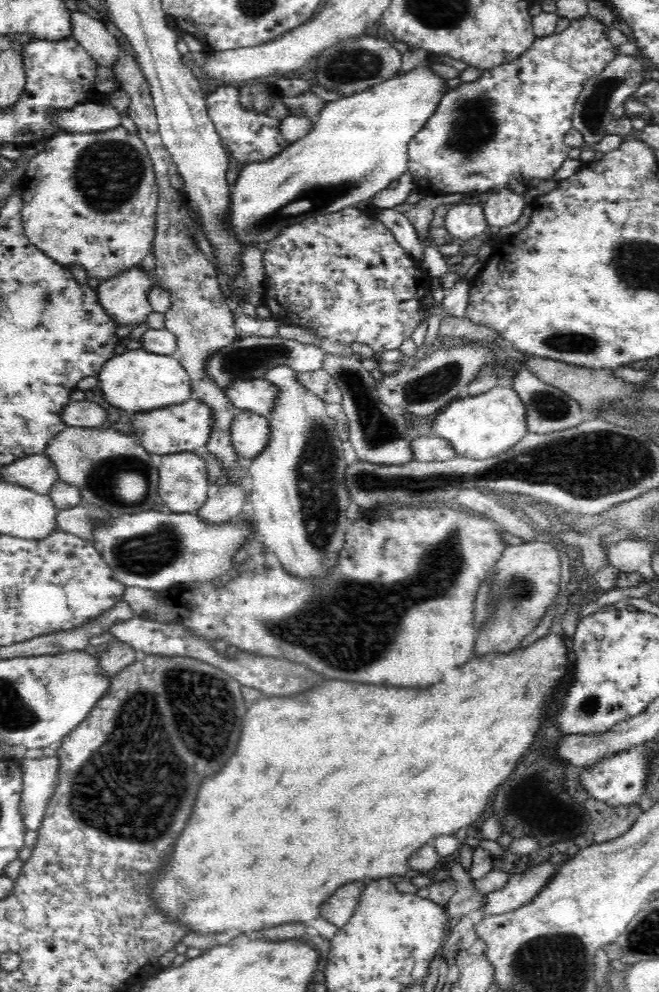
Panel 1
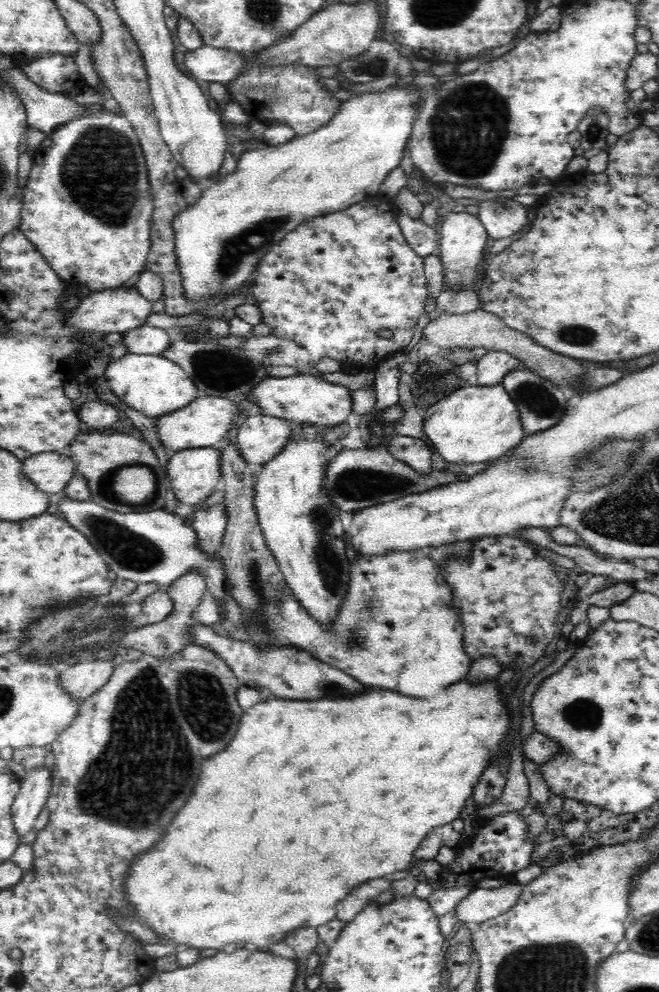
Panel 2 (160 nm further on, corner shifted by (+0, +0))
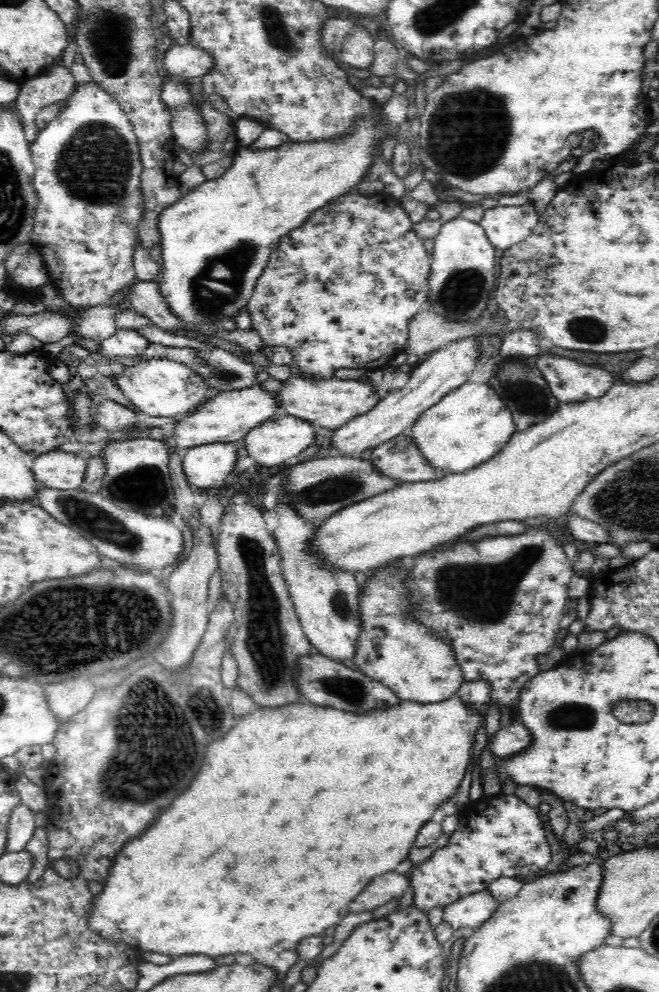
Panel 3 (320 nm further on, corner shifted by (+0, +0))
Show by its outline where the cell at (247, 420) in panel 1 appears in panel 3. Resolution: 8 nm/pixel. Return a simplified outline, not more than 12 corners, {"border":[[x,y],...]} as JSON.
{"border":[[281,414],[241,444],[258,464],[281,465],[314,444],[311,422]]}

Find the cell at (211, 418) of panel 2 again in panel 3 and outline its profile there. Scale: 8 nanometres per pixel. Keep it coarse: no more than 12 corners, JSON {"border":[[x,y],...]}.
{"border":[[259,385],[218,393],[177,416],[179,451],[241,443],[281,415]]}

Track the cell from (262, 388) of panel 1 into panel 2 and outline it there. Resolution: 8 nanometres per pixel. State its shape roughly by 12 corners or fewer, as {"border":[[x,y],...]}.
{"border":[[320,376],[270,377],[248,396],[264,415],[318,428],[352,414],[352,391]]}

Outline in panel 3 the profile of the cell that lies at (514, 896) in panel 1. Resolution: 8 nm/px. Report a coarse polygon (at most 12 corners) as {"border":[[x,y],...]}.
{"border":[[487,890],[443,908],[443,922],[478,929],[500,904]]}

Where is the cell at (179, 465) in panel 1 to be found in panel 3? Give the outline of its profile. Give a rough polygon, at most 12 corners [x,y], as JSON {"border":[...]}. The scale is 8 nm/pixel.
{"border":[[241,443],[181,452],[186,479],[217,487],[234,470]]}

